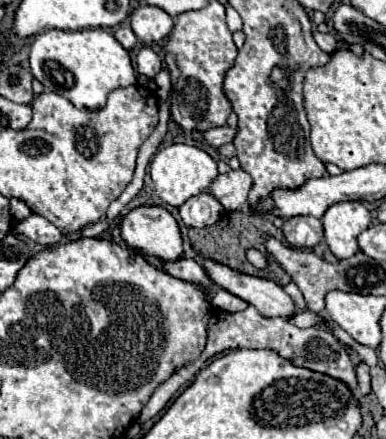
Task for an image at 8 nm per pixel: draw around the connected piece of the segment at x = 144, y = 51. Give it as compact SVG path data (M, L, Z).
M141 48L141 52L137 54L137 72L147 78L155 78L161 72L161 68L161 58L151 48Z

